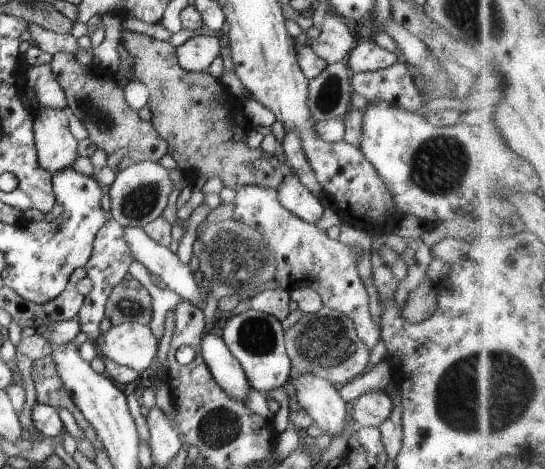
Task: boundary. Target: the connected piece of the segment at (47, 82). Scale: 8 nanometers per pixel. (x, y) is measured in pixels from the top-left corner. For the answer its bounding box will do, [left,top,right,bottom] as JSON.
[23,65,66,108]

